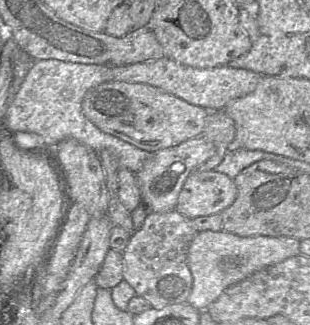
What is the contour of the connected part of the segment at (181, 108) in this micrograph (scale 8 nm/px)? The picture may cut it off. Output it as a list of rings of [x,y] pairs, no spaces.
[[[103,82],[83,97],[82,111],[102,132],[147,152],[173,147],[202,135],[207,109],[144,83]]]

